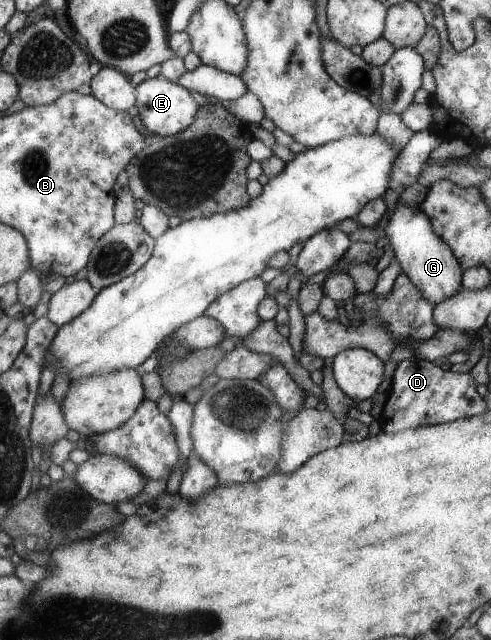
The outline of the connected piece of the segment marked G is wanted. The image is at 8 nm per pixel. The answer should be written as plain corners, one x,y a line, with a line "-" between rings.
398,201
395,207
386,210
385,228
379,231
391,245
394,259
399,261
402,271
407,274
413,285
423,293
423,297
431,305
439,305
453,295
457,295
462,288
463,270
457,256
451,251
437,233
431,223
430,216
422,210
421,205
411,207
407,203

